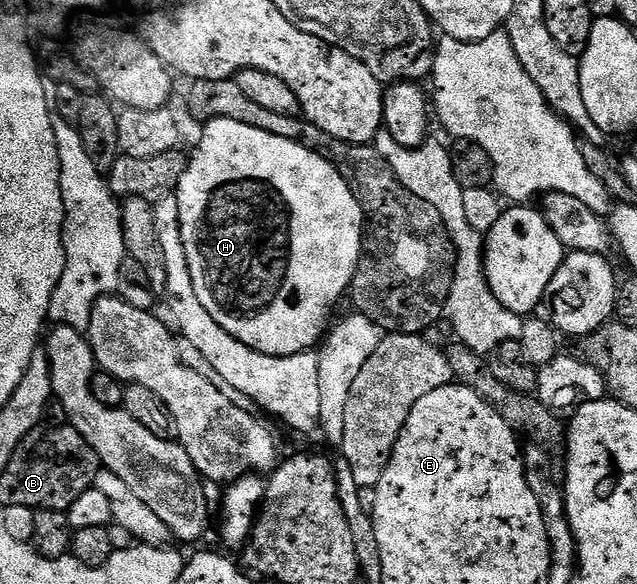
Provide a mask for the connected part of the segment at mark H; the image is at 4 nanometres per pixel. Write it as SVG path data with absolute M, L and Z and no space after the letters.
M215 119L208 122L204 128L205 134L202 135L193 157L191 153L188 158L185 173L175 190L179 203L183 251L187 255L187 267L191 271L195 295L199 295L199 303L207 307L207 315L211 315L211 319L215 319L215 323L219 323L219 327L223 327L227 335L239 339L239 343L263 355L286 357L310 352L326 336L327 326L330 324L329 316L332 315L337 300L348 294L349 285L361 258L365 214L361 212L355 195L349 190L349 184L339 175L333 164L318 153L312 153L299 142L271 135L267 131L259 131L255 127L247 127L247 123L235 123L235 119Z

